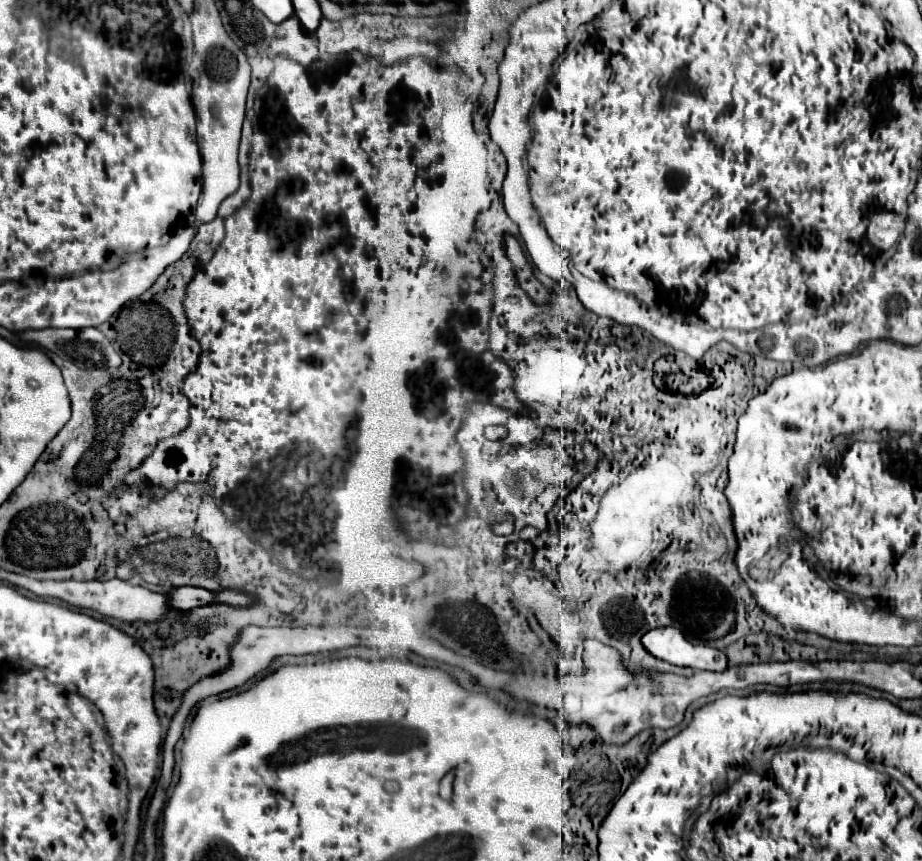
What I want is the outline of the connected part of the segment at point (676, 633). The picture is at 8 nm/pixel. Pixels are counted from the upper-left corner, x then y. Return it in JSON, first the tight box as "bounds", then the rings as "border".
{"bounds":[641,627,727,671],"border":[[[677,627],[651,629],[641,637],[641,643],[645,651],[651,653],[655,659],[667,661],[671,665],[691,667],[697,671],[727,669],[727,657],[723,655],[723,651],[689,643]]]}

